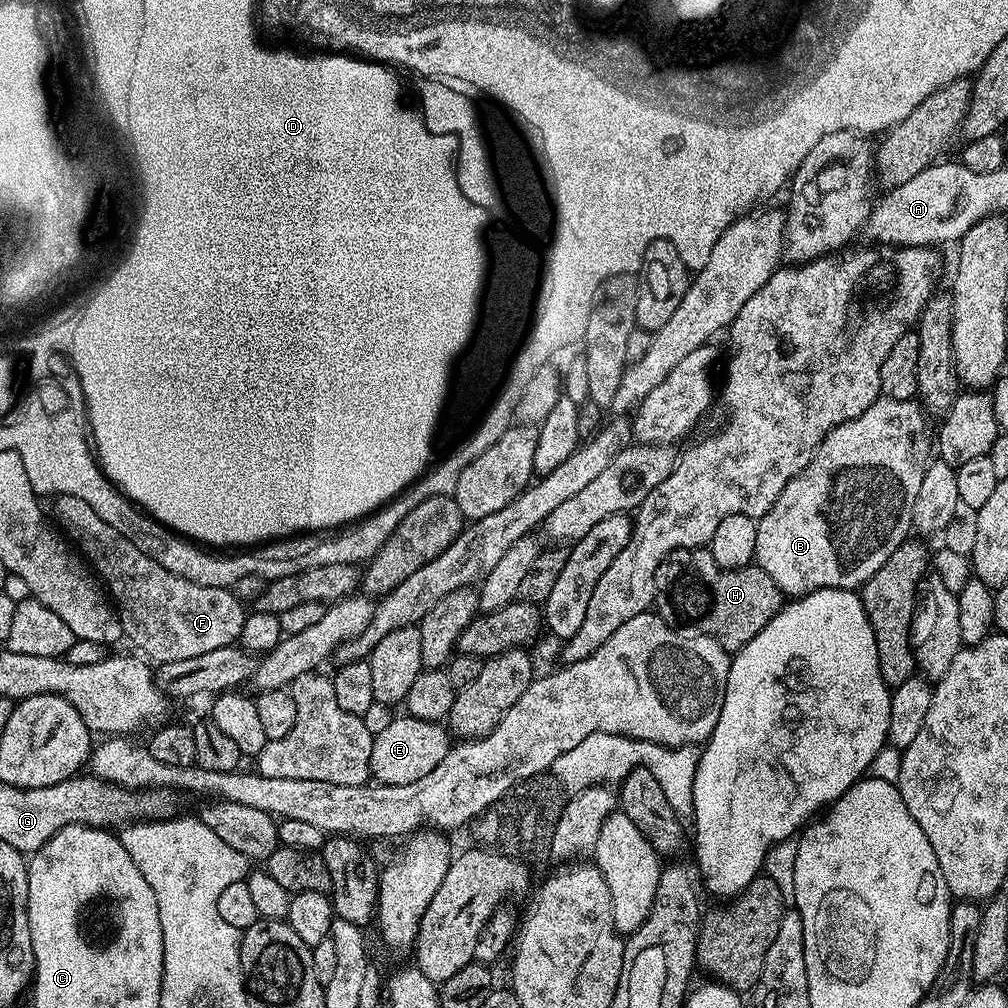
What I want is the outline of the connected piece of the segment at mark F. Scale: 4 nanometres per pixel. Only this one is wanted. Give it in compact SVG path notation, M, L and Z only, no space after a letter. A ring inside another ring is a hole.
M61 494L51 504L56 511L55 523L102 581L111 603L120 614L127 643L132 643L137 653L161 665L179 662L181 658L198 658L198 654L239 641L246 608L231 588L198 586L198 582L186 582L186 578L170 574L166 566L146 555L126 534L114 530L110 522L102 522L82 498Z

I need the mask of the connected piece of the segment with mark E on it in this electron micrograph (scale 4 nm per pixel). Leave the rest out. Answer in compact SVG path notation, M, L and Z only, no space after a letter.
M407 714L397 715L382 730L382 734L372 737L370 754L370 776L373 781L394 786L406 786L406 782L418 782L425 774L430 774L442 758L446 758L450 747L450 732L443 723L434 720L419 720Z

